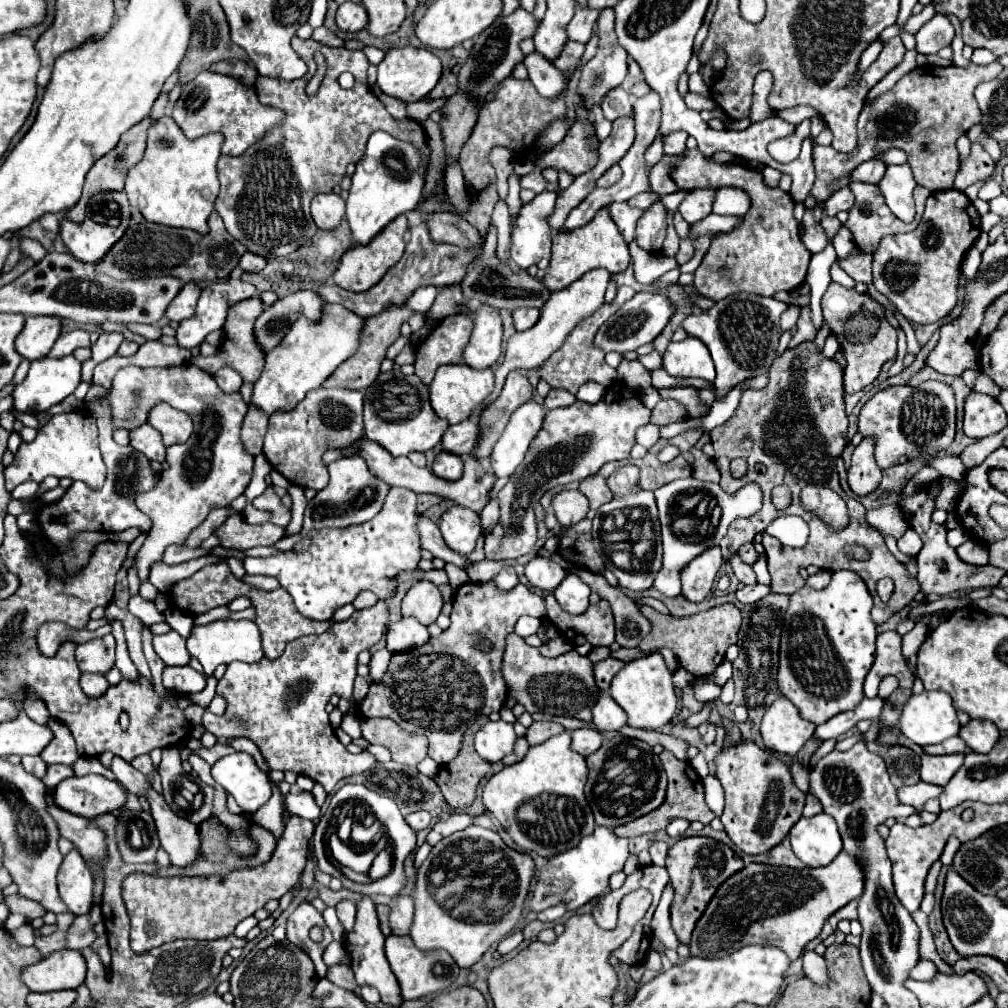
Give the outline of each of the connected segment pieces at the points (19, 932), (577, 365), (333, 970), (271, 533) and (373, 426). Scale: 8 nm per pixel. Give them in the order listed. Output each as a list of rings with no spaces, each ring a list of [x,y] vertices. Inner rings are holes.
[[[21,926],[17,930],[11,932],[13,938],[21,944],[21,946],[31,946],[35,942],[35,934],[33,934],[33,928],[31,926]]]
[[[621,286],[621,288],[617,290],[615,300],[613,300],[611,304],[603,304],[603,306],[597,308],[591,316],[587,316],[585,320],[581,320],[581,322],[571,330],[571,334],[567,336],[567,340],[563,342],[563,346],[561,346],[559,350],[555,350],[555,354],[549,356],[549,358],[543,362],[543,366],[539,366],[539,378],[545,380],[551,388],[565,388],[565,390],[569,390],[571,394],[577,394],[579,386],[583,386],[585,382],[591,382],[591,380],[593,380],[593,382],[599,382],[599,384],[605,384],[605,386],[611,386],[611,384],[617,380],[617,372],[615,372],[611,366],[607,366],[607,362],[605,362],[605,352],[593,344],[593,338],[595,338],[599,326],[601,326],[611,314],[615,314],[627,300],[631,300],[633,296],[635,296],[635,290],[633,290],[633,288]]]
[[[335,964],[327,970],[327,980],[331,980],[333,984],[337,984],[339,988],[345,988],[345,990],[355,990],[357,984],[355,984],[355,978],[351,976],[351,968],[345,966],[345,964]]]
[[[231,516],[231,520],[227,520],[215,534],[221,538],[221,546],[225,548],[255,548],[273,546],[285,536],[285,528],[279,528],[271,522],[249,526],[241,516]]]
[[[383,372],[365,390],[365,436],[377,442],[393,456],[407,456],[409,452],[427,452],[435,448],[447,422],[441,420],[429,404],[429,388],[417,376],[405,376],[401,372]]]

